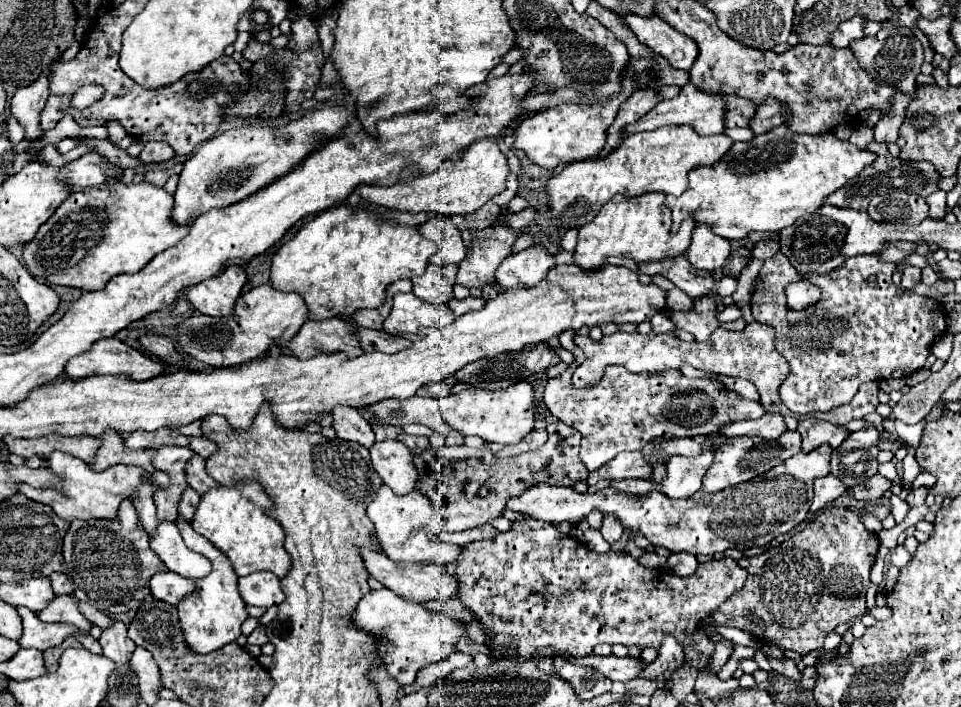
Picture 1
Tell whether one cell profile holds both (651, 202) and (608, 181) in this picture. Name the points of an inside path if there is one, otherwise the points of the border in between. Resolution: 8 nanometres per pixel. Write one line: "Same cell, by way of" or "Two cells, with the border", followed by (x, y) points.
Two cells, with the border (580, 228), (593, 221), (601, 207), (605, 206), (617, 193), (622, 193), (627, 197), (638, 197), (645, 193), (661, 192), (666, 196)

